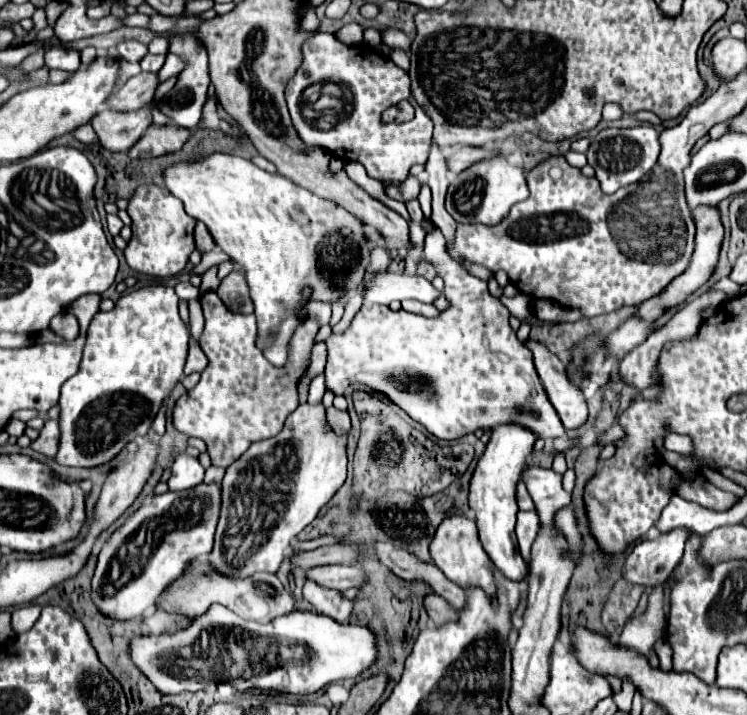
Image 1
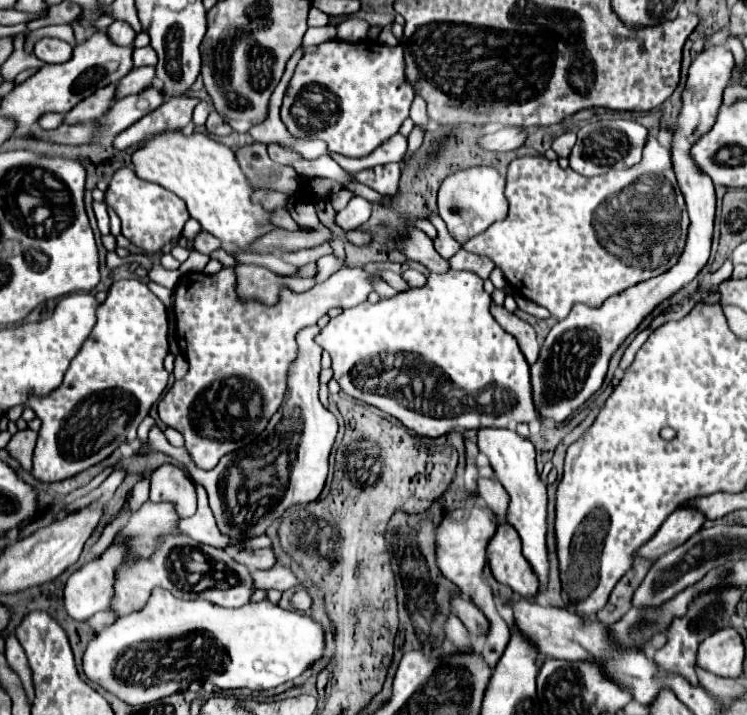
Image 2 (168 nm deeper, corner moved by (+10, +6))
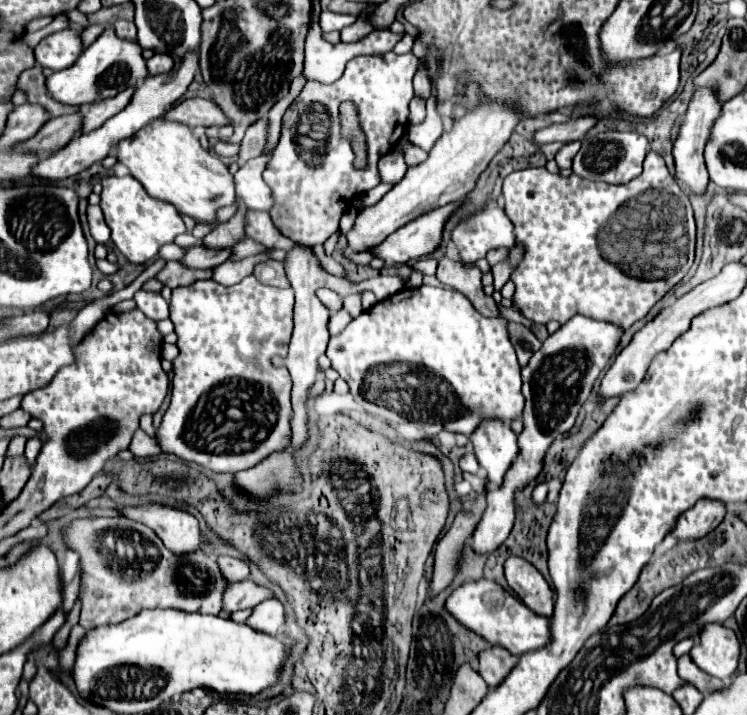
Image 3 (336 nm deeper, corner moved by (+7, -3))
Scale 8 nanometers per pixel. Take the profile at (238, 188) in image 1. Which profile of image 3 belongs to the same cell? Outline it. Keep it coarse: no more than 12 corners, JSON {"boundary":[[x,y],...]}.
{"boundary":[[182,124],[114,154],[150,196],[216,228],[234,176]]}

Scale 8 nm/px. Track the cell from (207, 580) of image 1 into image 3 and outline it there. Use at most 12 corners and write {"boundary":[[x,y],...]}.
{"boundary":[[156,534],[156,568],[124,578],[90,538],[82,562],[80,624],[120,624],[146,608],[218,616],[226,582],[202,550],[174,554]]}

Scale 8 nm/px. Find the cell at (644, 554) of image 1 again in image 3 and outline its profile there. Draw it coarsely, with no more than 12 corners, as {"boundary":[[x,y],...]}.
{"boundary":[[700,500],[678,516],[670,538],[698,540],[726,516],[726,506]]}

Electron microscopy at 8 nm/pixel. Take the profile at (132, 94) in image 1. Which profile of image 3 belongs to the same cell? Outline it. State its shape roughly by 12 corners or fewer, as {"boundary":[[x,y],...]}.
{"boundary":[[82,112],[52,118],[28,144],[56,152],[80,134]]}

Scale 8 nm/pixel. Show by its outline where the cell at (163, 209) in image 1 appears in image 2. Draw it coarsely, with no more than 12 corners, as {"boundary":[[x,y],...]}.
{"boundary":[[115,171],[105,203],[121,233],[147,253],[159,253],[183,231],[183,199]]}

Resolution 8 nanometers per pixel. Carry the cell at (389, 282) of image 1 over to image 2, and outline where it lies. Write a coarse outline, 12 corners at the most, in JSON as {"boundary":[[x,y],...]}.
{"boundary":[[345,267],[267,305],[185,273],[189,371],[159,401],[199,469],[281,407],[295,335],[373,291]]}

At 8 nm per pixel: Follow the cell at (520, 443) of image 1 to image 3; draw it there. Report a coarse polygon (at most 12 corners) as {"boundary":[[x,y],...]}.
{"boundary":[[522,556],[504,562],[508,586],[540,616],[552,616],[554,594]]}

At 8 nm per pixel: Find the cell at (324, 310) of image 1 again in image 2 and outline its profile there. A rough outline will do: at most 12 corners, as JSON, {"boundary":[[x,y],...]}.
{"boundary":[[333,255],[316,261],[316,283],[327,280],[345,266]]}

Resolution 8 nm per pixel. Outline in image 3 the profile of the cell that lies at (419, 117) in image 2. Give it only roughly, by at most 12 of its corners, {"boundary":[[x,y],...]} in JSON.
{"boundary":[[424,68],[414,76],[414,94],[424,102],[430,98],[430,80]]}

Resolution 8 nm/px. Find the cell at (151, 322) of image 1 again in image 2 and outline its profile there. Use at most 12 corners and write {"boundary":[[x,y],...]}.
{"boundary":[[115,281],[41,419],[31,475],[107,459],[167,387],[165,305]]}

